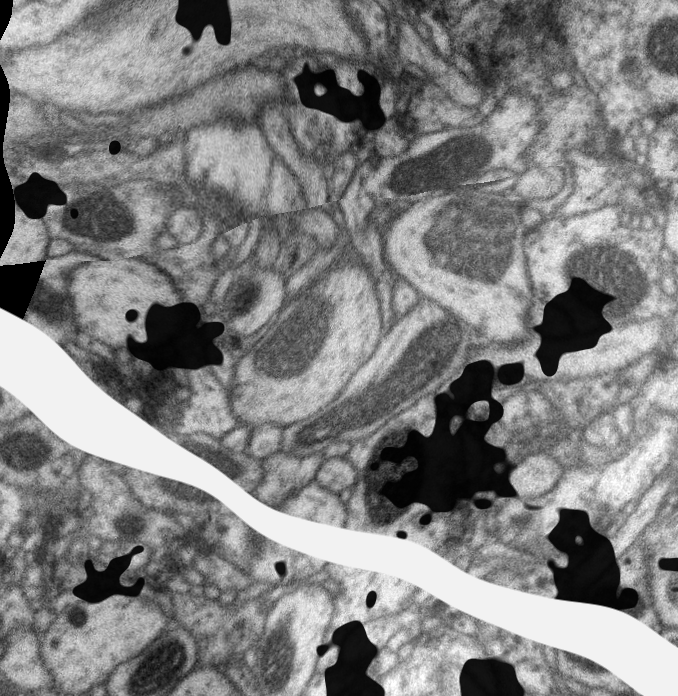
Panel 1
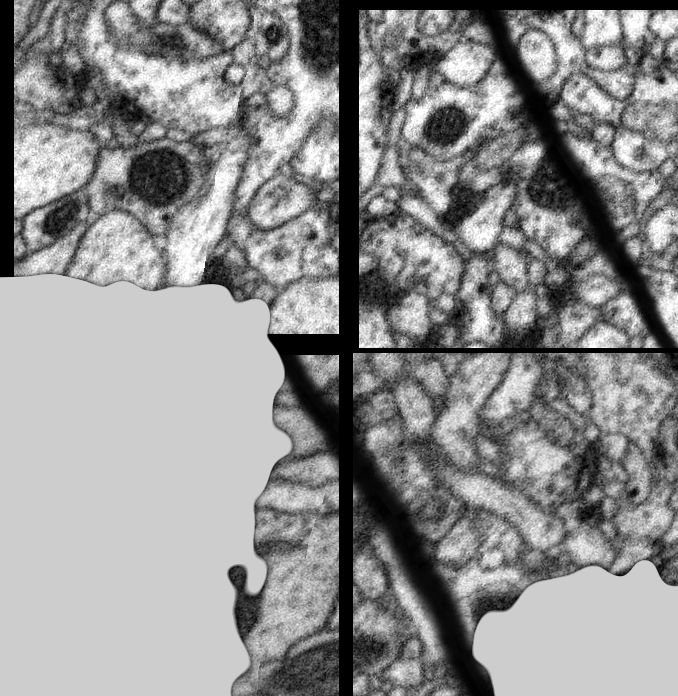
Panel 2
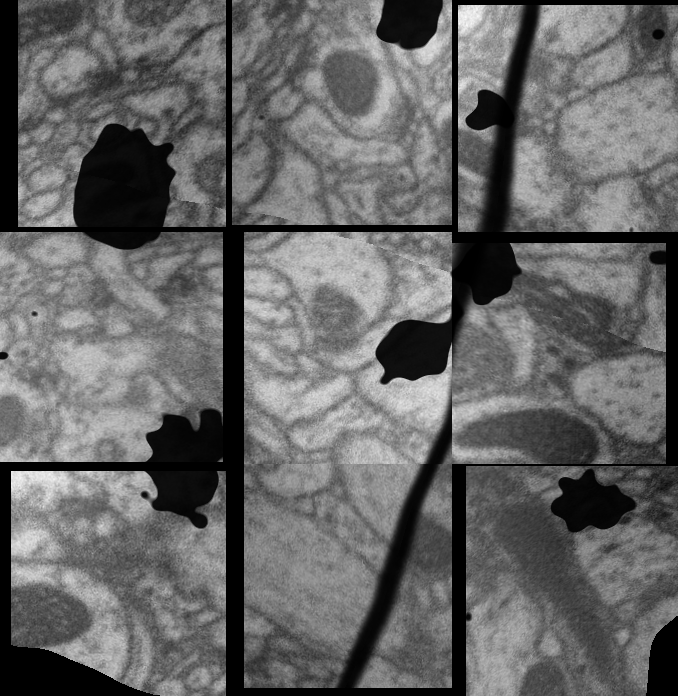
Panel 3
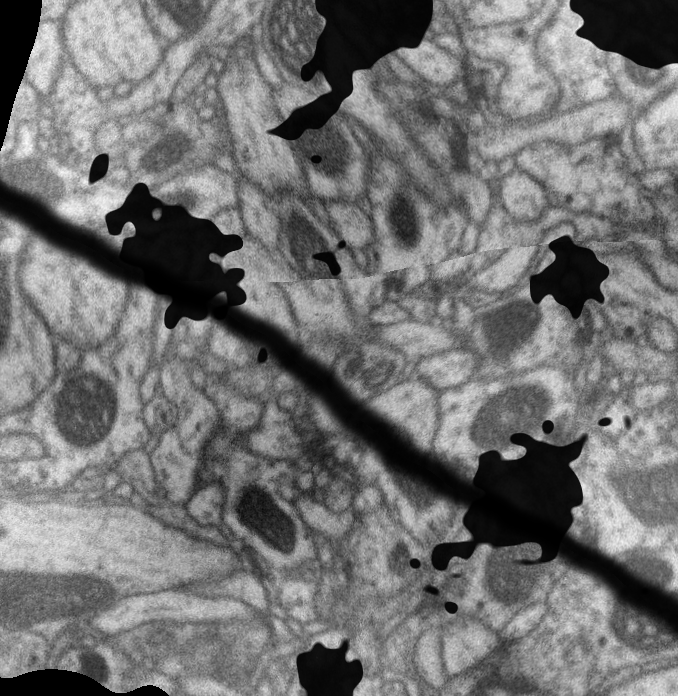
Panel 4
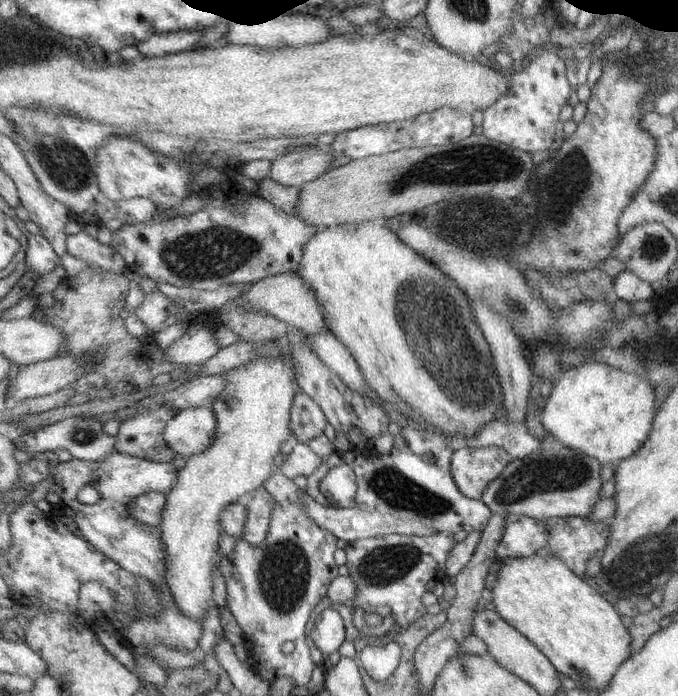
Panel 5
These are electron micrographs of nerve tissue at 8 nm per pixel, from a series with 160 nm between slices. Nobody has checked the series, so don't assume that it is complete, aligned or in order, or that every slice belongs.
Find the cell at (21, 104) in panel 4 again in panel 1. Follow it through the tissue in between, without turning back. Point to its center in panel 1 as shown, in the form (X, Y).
(6, 608)

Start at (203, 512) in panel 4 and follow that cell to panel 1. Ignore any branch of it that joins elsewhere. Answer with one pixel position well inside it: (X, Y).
(324, 194)

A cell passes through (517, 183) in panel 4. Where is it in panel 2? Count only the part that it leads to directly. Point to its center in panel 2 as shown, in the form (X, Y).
(466, 63)

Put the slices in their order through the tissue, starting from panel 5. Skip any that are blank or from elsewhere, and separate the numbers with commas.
5, 3, 2, 1, 4

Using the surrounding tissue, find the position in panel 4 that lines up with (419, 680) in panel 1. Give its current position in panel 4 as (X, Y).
(471, 1)

